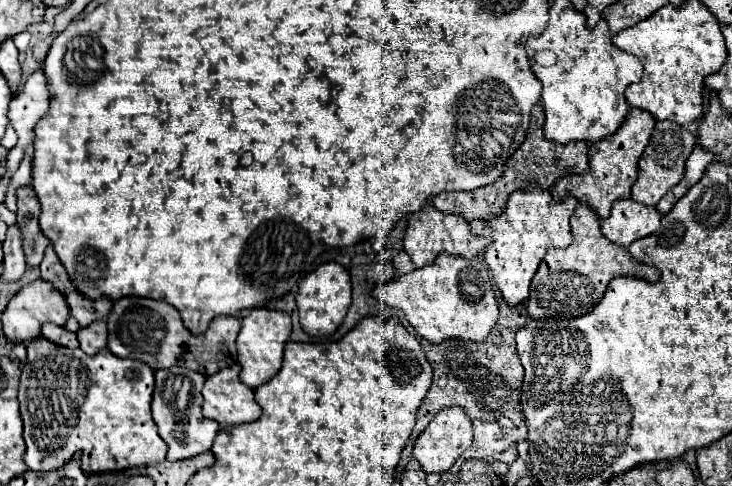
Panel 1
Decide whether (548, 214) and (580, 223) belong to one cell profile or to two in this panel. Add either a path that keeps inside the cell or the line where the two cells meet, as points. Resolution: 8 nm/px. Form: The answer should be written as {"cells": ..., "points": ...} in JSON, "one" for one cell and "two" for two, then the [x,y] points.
{"cells":"two","points":[[530,292],[531,282],[545,254],[550,249],[563,249],[571,245],[573,235],[570,227],[570,217],[580,203]]}

